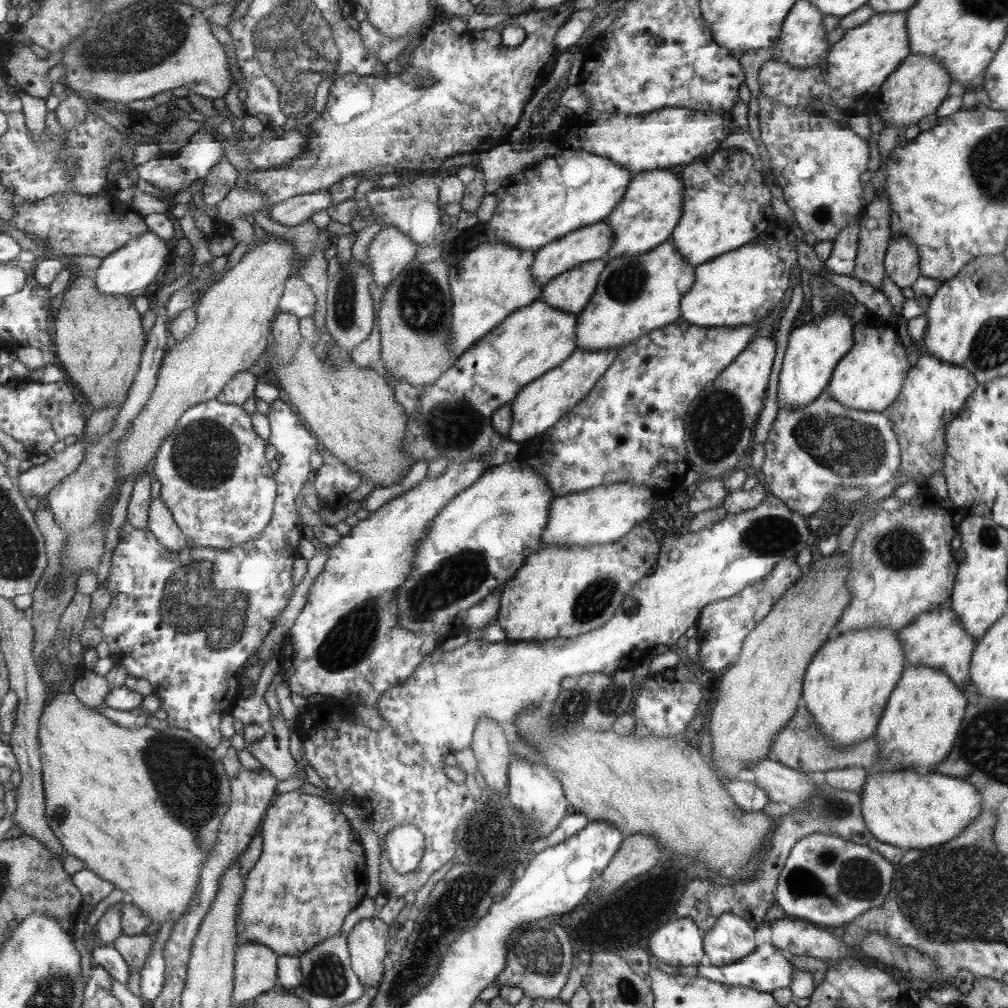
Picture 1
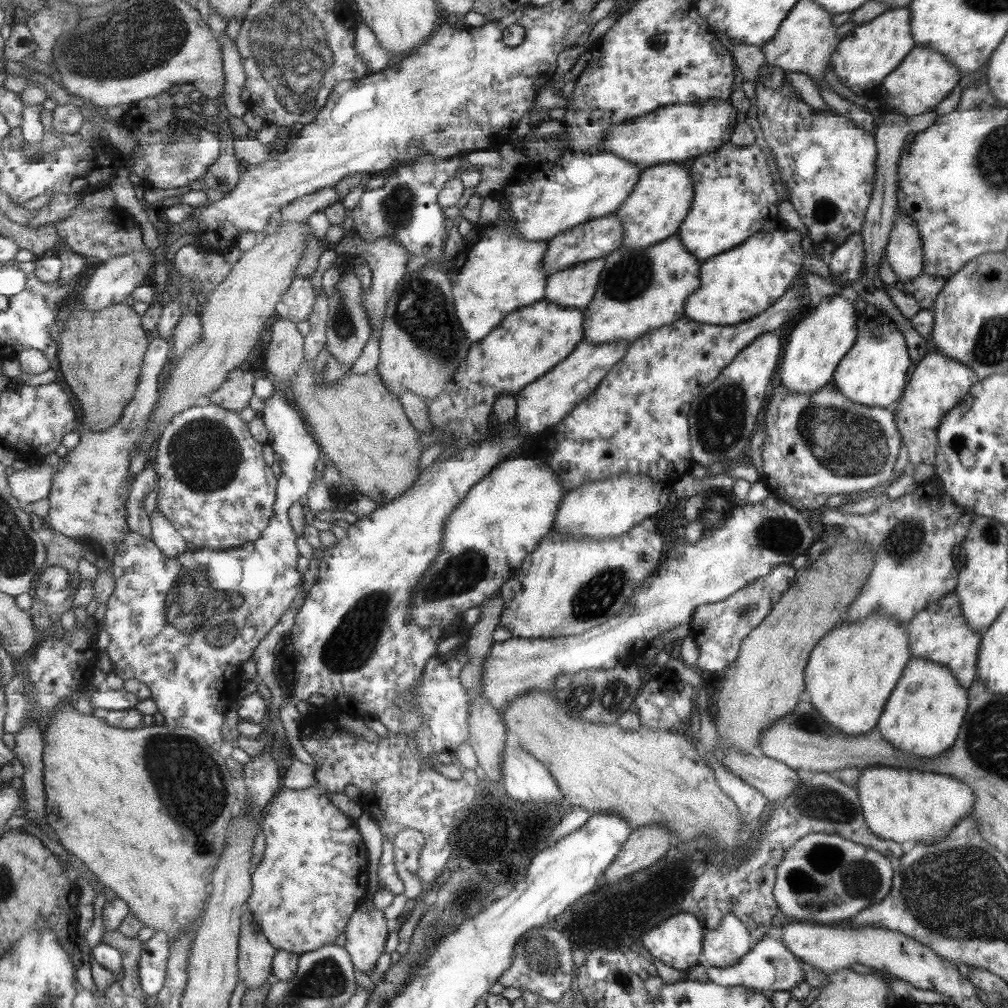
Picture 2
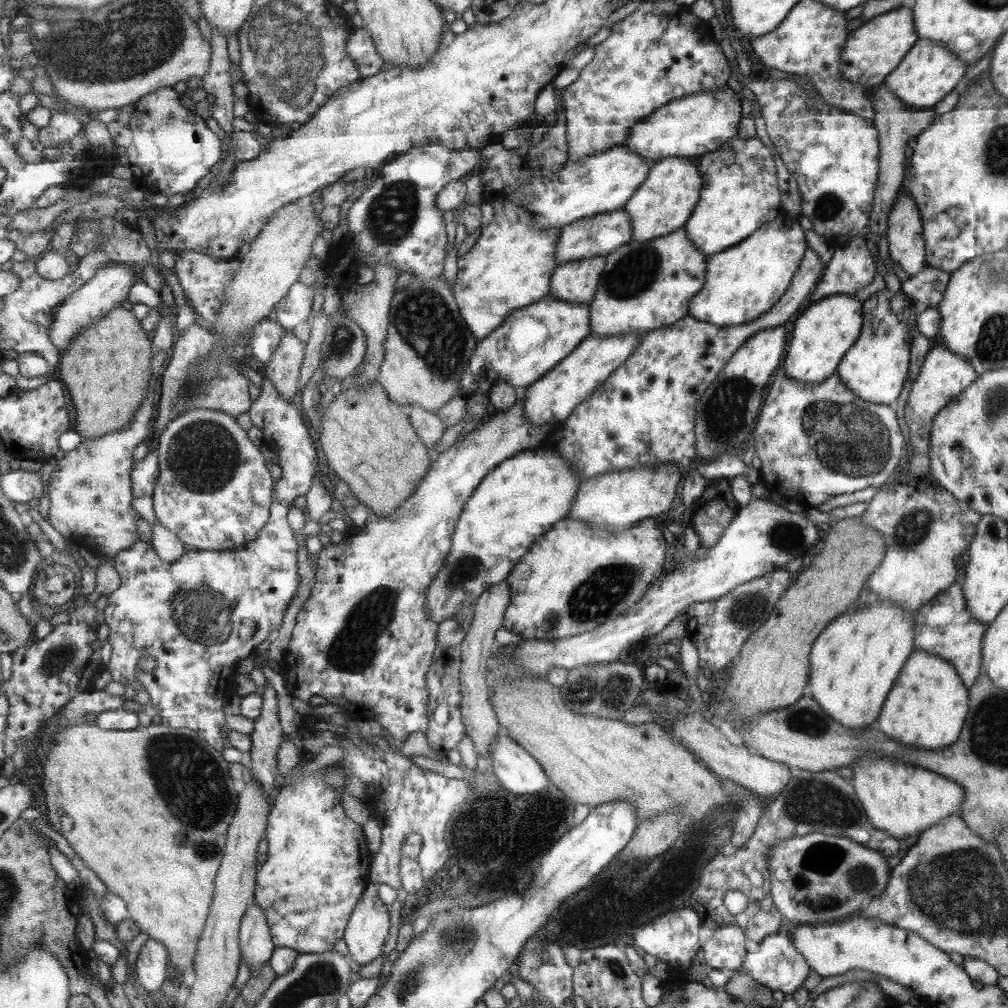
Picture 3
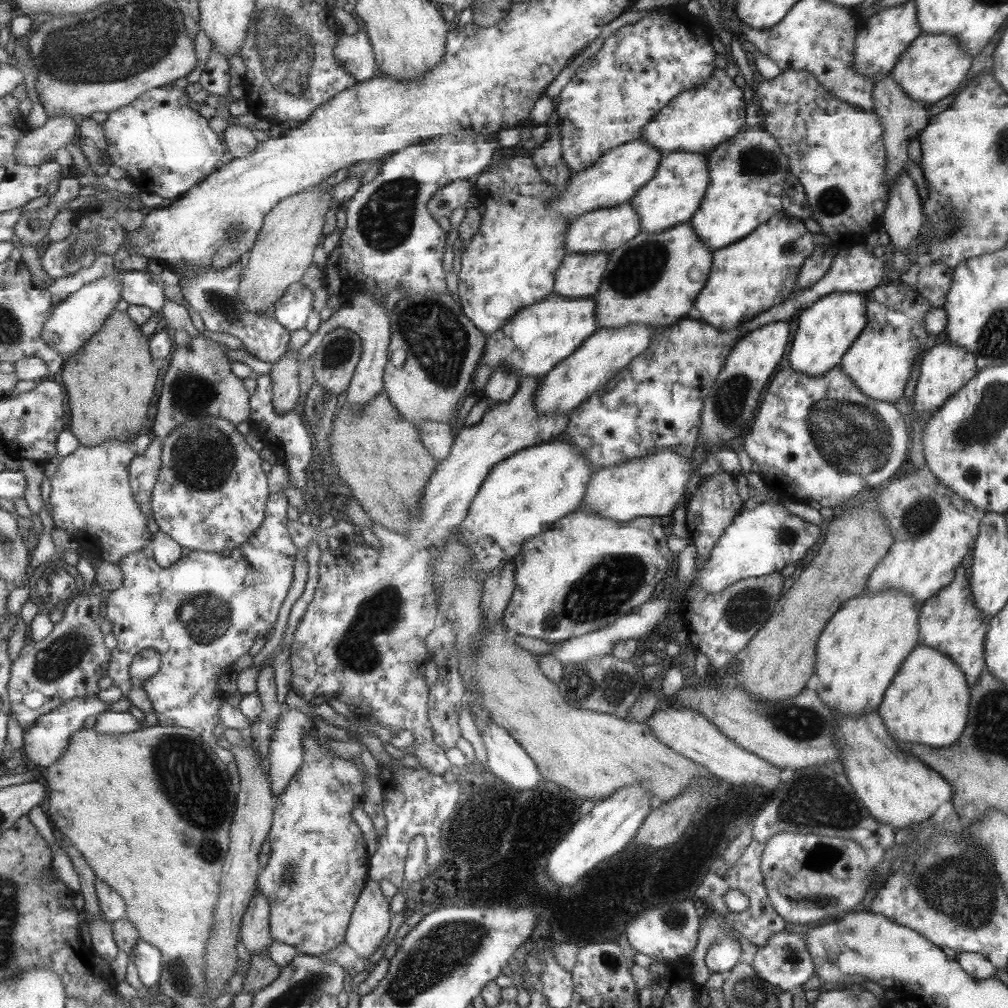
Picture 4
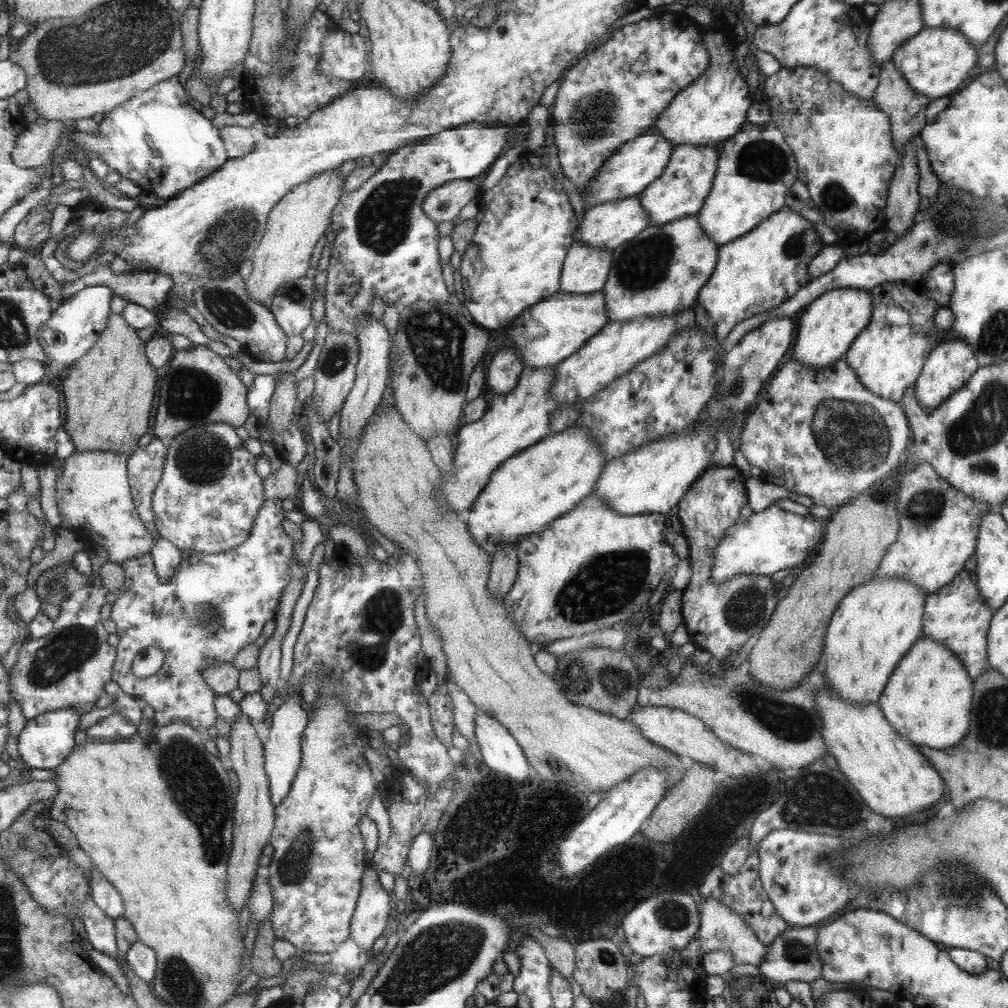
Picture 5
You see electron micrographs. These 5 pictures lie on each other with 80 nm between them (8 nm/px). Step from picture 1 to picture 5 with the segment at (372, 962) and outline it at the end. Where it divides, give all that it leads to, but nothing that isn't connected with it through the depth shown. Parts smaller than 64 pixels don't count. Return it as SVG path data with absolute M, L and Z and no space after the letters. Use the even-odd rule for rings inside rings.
M368 866L362 878L362 891L351 925L351 938L366 953L371 952L375 940L383 934L390 918L395 915L389 893L379 882L377 871Z

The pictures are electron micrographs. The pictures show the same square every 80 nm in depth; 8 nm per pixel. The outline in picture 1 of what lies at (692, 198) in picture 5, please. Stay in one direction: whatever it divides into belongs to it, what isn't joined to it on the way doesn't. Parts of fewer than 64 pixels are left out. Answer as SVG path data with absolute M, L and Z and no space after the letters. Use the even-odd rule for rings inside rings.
M669 169L638 172L627 185L621 202L605 218L614 231L614 242L603 260L617 256L639 256L669 240L682 218L684 182Z

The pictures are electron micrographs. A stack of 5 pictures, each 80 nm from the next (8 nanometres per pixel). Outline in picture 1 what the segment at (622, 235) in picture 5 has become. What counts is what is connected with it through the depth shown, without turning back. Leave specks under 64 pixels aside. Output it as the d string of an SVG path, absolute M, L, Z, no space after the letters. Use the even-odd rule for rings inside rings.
M605 220L578 228L559 239L552 240L545 246L538 248L534 254L534 265L531 267L534 280L538 282L539 288L542 288L545 283L562 272L569 271L581 263L603 259L610 251L613 242L614 231Z

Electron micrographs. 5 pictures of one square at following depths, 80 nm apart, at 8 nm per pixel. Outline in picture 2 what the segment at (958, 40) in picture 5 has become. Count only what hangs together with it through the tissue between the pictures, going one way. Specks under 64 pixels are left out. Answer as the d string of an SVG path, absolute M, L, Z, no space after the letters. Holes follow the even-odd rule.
M915 47L893 72L883 80L881 88L886 92L887 112L899 116L917 116L934 111L949 90L959 82L959 71L942 54L931 48Z

